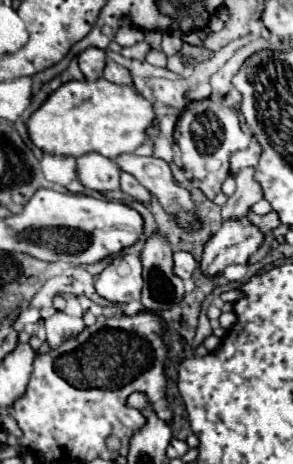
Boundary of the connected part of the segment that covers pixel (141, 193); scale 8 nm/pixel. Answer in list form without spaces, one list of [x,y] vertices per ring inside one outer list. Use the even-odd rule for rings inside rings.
[[[122,172],[120,188],[122,188],[122,192],[130,194],[134,200],[138,200],[138,202],[142,202],[142,204],[150,204],[150,192],[148,192],[132,174]]]

